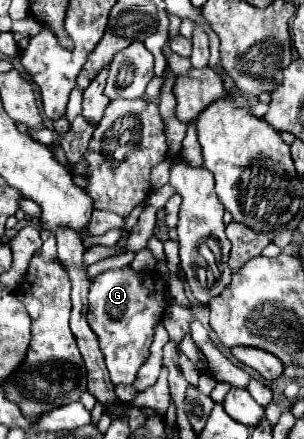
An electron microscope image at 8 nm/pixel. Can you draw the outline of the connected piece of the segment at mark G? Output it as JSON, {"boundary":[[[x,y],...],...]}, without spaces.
{"boundary":[[[129,268],[109,270],[93,278],[87,322],[99,338],[107,370],[113,384],[133,384],[137,370],[149,356],[153,326],[167,308],[167,288],[157,274],[137,274]]]}

